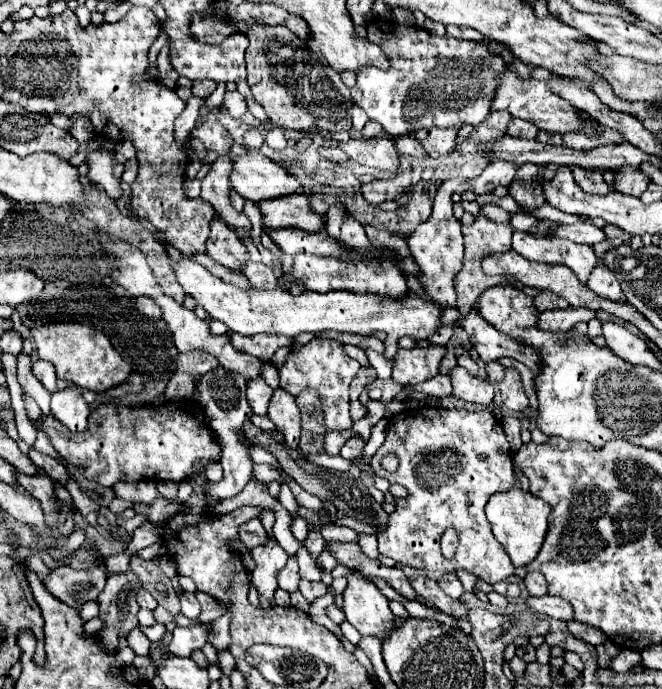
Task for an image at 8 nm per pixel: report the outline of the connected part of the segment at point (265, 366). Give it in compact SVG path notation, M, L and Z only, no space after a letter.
M262 360L262 378L264 378L264 382L268 382L272 388L280 386L276 366L274 366L274 364L270 364L270 362L266 362L266 360Z

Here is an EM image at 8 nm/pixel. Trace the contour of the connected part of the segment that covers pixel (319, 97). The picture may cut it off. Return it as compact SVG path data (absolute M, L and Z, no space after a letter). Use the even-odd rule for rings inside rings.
M254 26L246 36L250 40L246 52L246 82L274 126L304 132L314 128L324 128L328 132L352 128L350 88L340 80L340 74L332 72L320 52L308 48L308 44L294 36L286 26Z

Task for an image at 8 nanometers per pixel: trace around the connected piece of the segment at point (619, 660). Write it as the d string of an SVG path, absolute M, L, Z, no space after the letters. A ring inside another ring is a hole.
M628 648L620 649L620 652L614 660L612 660L611 668L618 673L628 672L630 668L641 662L640 652L636 650L628 650Z

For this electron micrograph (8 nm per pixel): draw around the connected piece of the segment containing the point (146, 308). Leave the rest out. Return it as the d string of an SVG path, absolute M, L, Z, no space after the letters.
M138 296L136 298L136 308L148 318L160 318L160 306L156 306L150 296Z

